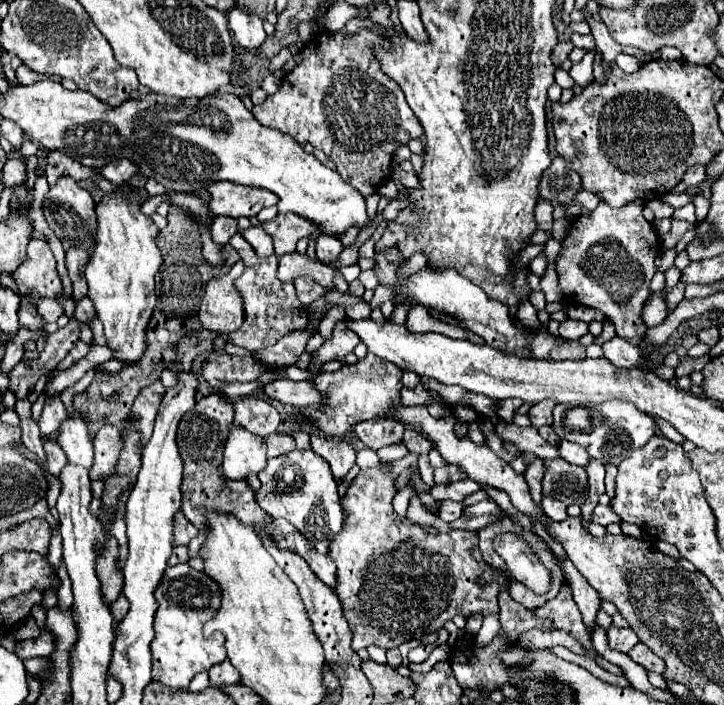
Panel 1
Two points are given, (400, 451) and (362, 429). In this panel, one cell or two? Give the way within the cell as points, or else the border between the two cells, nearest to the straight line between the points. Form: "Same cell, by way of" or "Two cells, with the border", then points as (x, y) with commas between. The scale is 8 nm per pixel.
Two cells, with the border (377, 451), (380, 448), (385, 448), (402, 442)

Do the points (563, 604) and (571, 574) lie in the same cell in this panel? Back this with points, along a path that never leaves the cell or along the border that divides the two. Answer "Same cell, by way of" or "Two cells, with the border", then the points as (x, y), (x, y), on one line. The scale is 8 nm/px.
Two cells, with the border (566, 582), (571, 588), (575, 605), (578, 605), (579, 613), (581, 613), (582, 615), (582, 622), (584, 622), (587, 631), (590, 634)

